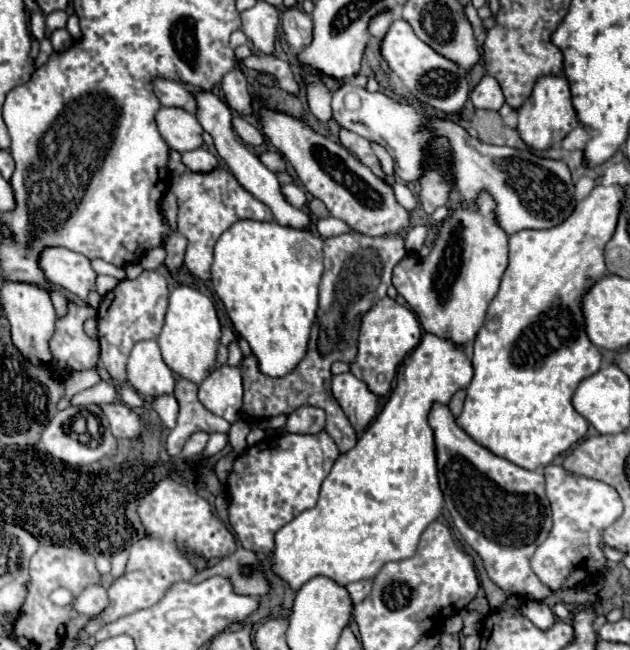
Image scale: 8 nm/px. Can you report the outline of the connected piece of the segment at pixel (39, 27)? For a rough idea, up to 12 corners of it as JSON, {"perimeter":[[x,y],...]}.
{"perimeter":[[40,11],[30,15],[30,31],[44,39],[44,17]]}

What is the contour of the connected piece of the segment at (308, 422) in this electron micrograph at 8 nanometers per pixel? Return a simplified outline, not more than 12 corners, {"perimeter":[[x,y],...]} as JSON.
{"perimeter":[[304,405],[288,415],[290,433],[318,433],[326,413]]}

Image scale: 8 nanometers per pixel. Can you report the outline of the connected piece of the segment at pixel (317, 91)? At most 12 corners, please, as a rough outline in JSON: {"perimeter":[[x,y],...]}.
{"perimeter":[[314,75],[308,79],[308,105],[322,123],[332,119],[332,95]]}

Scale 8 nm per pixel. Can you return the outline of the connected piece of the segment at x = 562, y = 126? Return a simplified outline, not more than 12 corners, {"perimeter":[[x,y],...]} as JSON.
{"perimeter":[[544,75],[518,109],[518,133],[548,149],[578,125],[564,75]]}

